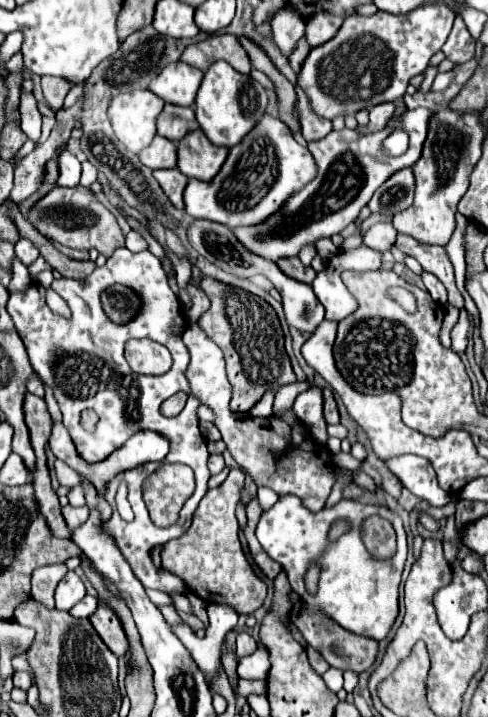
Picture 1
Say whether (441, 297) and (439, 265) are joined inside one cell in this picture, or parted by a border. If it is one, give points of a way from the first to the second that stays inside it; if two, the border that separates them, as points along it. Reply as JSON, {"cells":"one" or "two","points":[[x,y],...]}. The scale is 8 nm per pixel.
{"cells":"two","points":[[425,271],[434,274],[445,285],[446,291],[448,293],[447,303]]}

